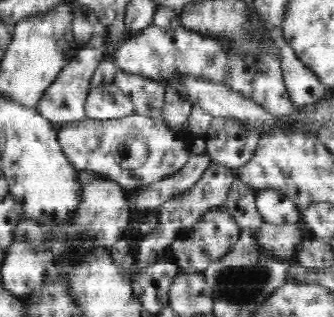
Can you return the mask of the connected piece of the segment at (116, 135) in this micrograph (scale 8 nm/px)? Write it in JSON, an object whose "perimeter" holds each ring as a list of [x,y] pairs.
{"perimeter":[[[139,114],[112,120],[88,118],[78,123],[57,127],[58,142],[68,160],[78,171],[90,171],[105,175],[117,182],[127,194],[137,193],[152,183],[180,172],[191,155],[186,141],[174,133],[161,117],[149,117]]]}

